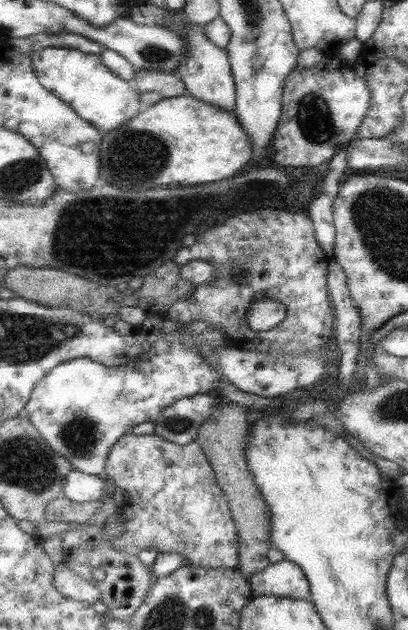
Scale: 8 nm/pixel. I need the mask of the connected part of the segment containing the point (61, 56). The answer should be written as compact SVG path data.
M42 48L38 52L30 52L30 56L40 84L60 100L66 101L82 120L93 124L102 134L120 128L144 109L140 107L140 92L133 83L122 80L102 64L98 54L70 48Z

